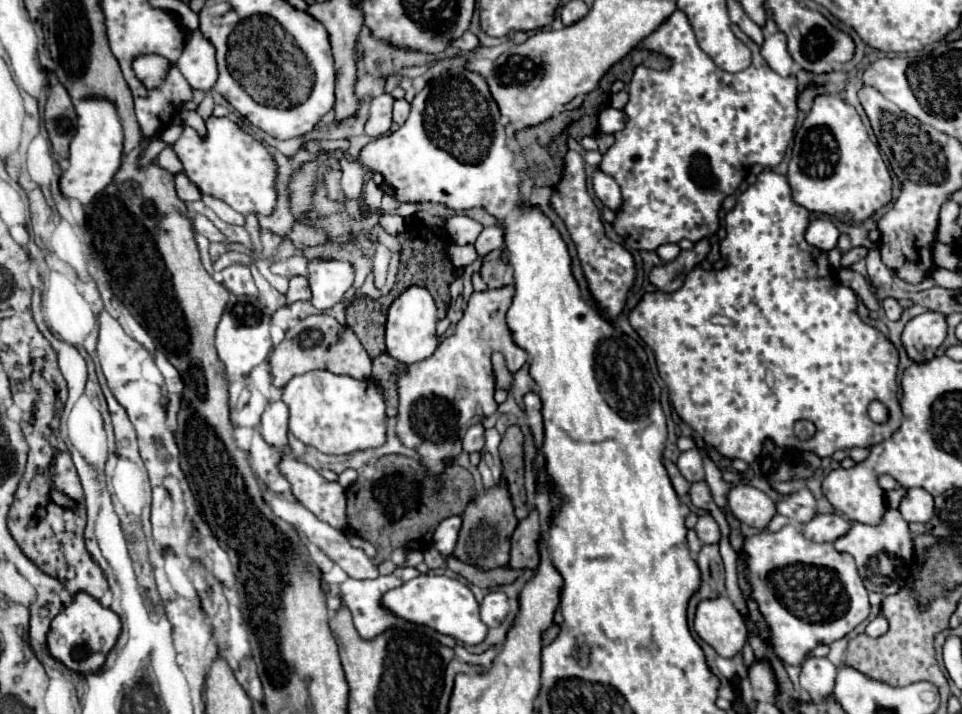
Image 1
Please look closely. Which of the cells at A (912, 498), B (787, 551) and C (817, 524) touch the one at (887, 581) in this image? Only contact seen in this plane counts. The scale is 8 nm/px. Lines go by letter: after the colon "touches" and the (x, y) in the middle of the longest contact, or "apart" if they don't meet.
A: touches (902, 516)
B: touches (855, 565)
C: touches (845, 532)

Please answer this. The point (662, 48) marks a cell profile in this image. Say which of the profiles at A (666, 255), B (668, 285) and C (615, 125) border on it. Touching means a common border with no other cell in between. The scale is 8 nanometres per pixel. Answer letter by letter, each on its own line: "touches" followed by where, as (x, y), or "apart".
A: touches (666, 244)
B: touches (702, 239)
C: touches (625, 122)

